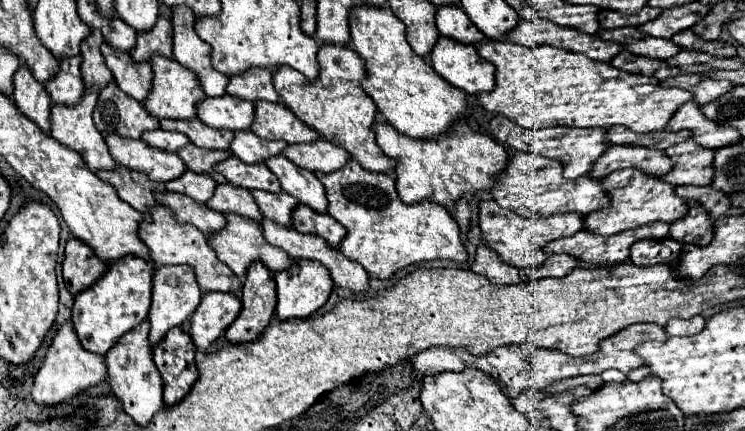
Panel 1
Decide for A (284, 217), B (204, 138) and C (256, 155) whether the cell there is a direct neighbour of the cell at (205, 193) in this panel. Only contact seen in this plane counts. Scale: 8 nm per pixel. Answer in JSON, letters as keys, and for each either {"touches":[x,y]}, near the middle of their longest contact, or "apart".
{"A":"apart","B":"apart","C":"apart"}

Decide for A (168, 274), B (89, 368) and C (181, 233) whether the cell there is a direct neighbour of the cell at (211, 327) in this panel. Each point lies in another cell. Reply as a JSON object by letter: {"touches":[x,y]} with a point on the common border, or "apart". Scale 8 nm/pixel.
{"A":{"touches":[197,305]},"B":"apart","C":{"touches":[222,293]}}

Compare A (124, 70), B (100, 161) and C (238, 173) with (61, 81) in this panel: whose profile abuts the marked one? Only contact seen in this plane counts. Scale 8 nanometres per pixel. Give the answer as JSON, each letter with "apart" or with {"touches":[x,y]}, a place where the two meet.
{"A":"apart","B":{"touches":[69,105]},"C":"apart"}

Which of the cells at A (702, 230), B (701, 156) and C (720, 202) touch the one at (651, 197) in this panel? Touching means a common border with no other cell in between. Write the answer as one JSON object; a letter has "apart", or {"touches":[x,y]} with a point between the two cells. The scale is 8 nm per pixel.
{"A":{"touches":[682,216]},"B":{"touches":[667,181]},"C":{"touches":[680,196]}}

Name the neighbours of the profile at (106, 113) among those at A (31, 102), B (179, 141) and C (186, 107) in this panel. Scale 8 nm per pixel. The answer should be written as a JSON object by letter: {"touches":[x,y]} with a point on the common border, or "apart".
{"A":"apart","B":{"touches":[148,130]},"C":{"touches":[150,114]}}

